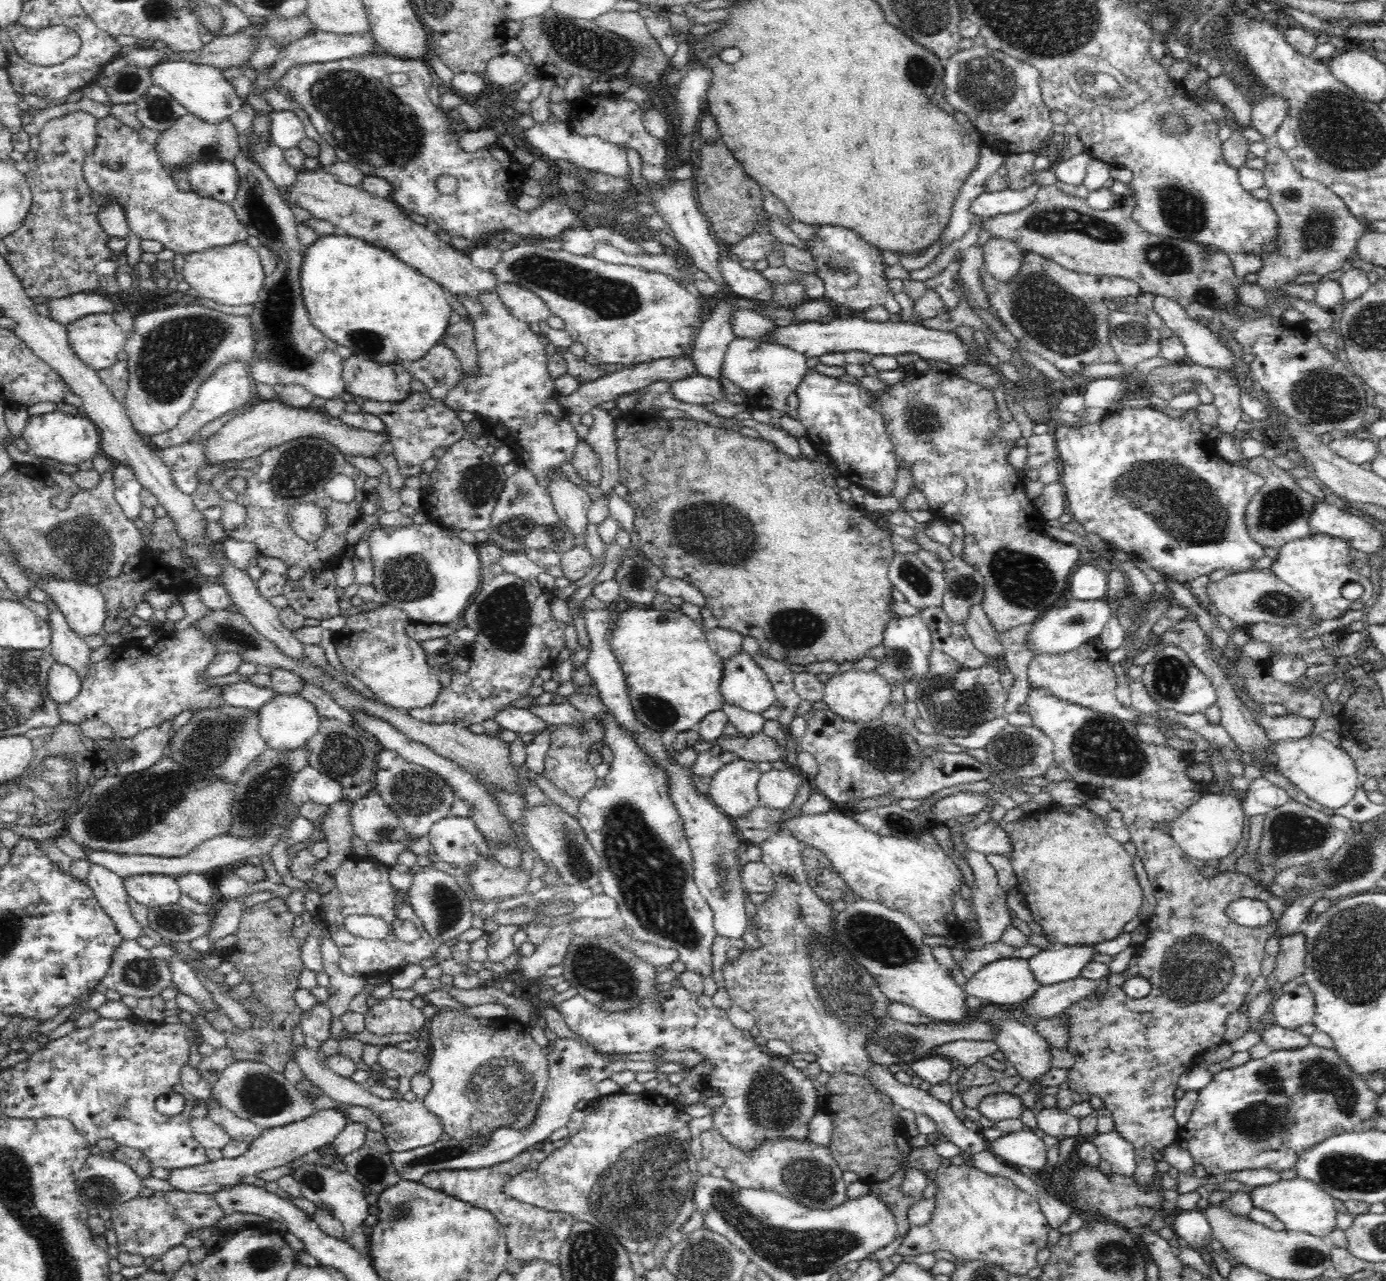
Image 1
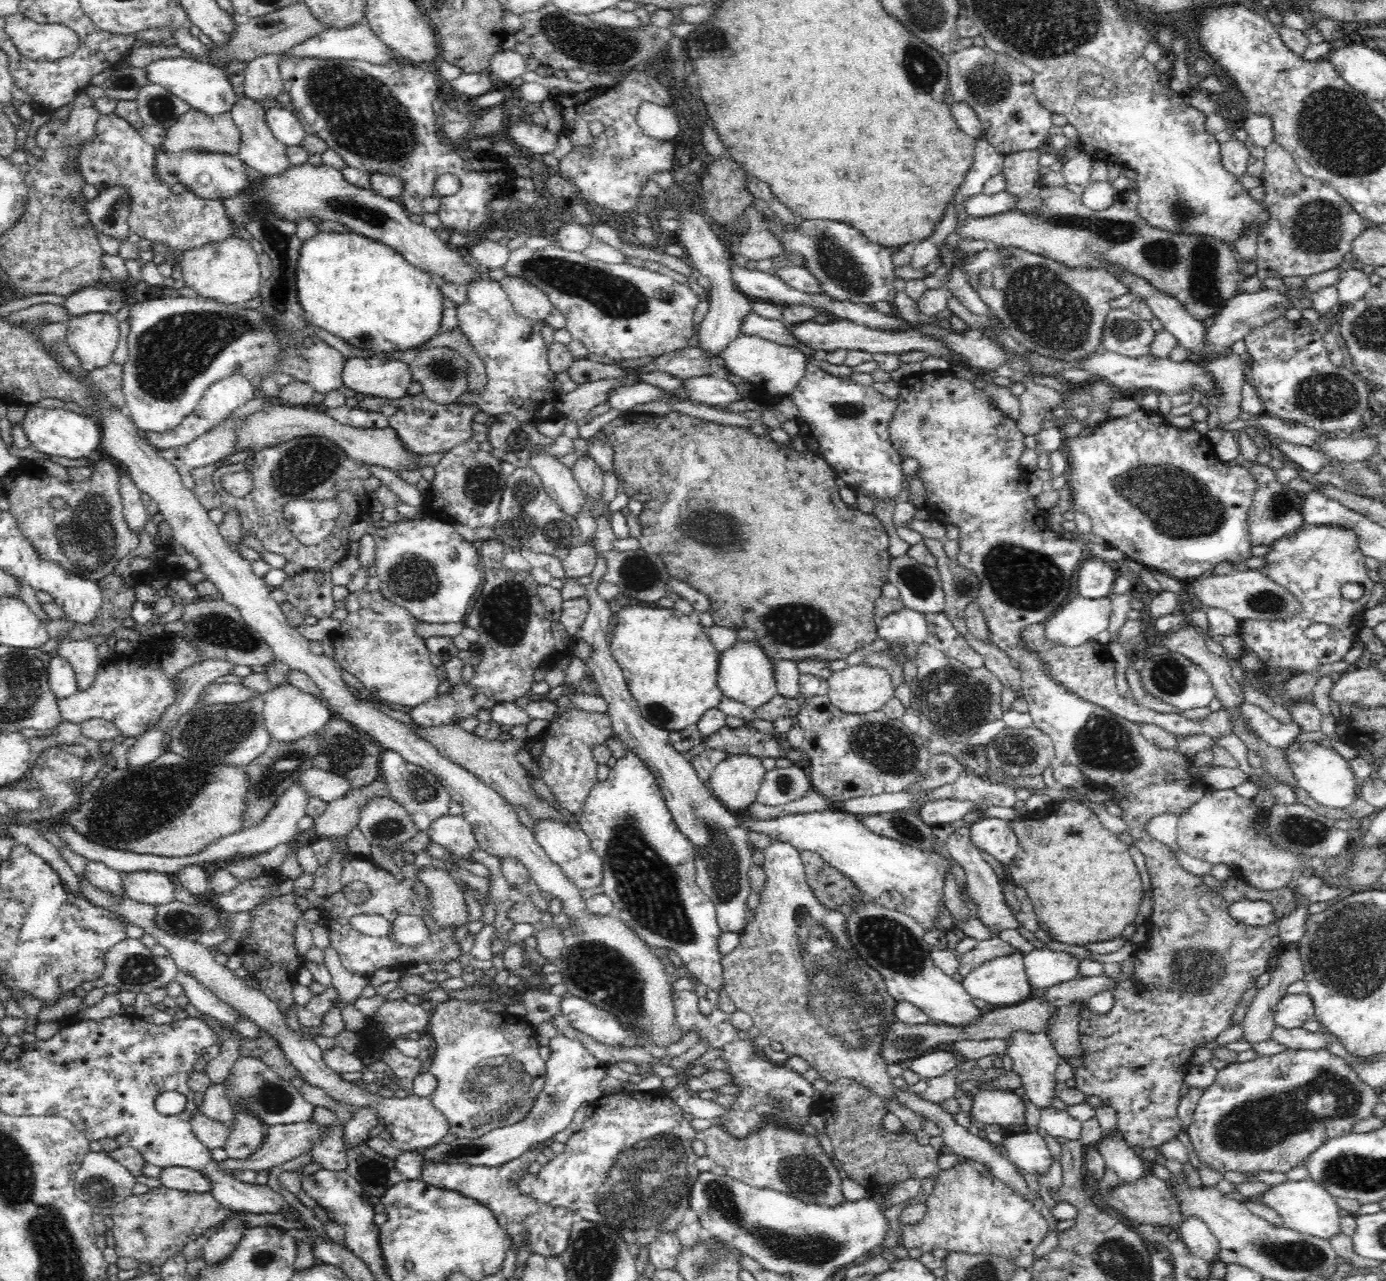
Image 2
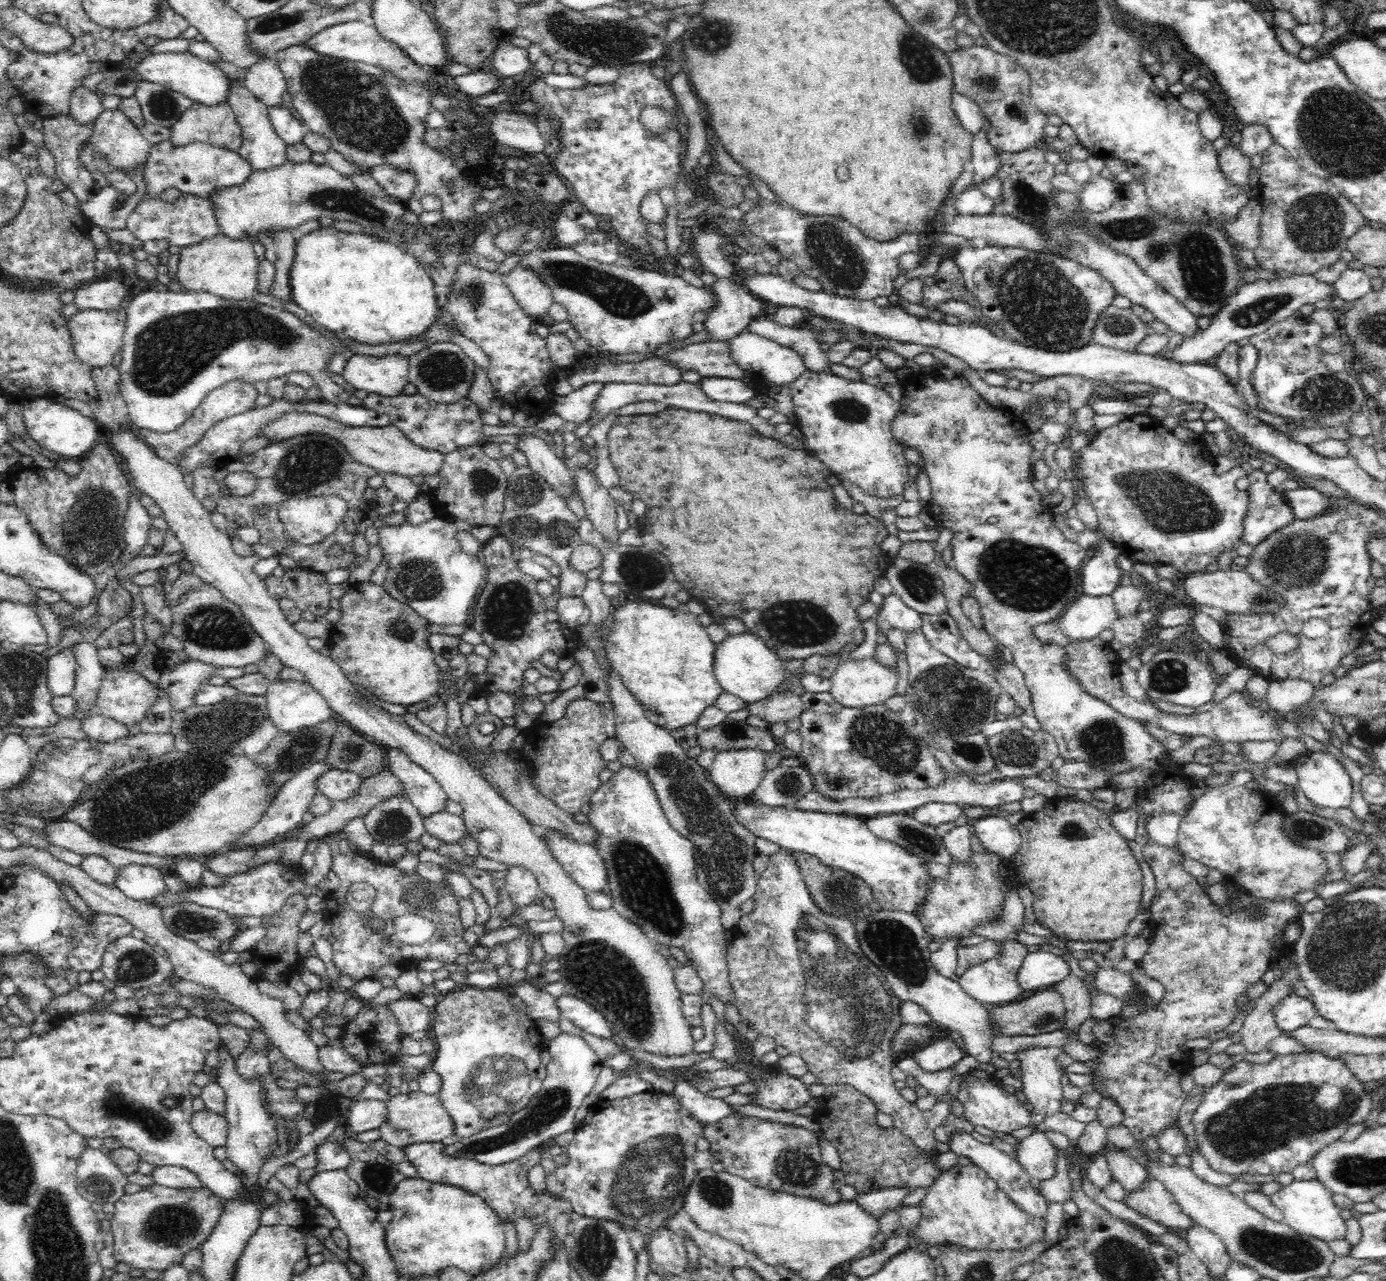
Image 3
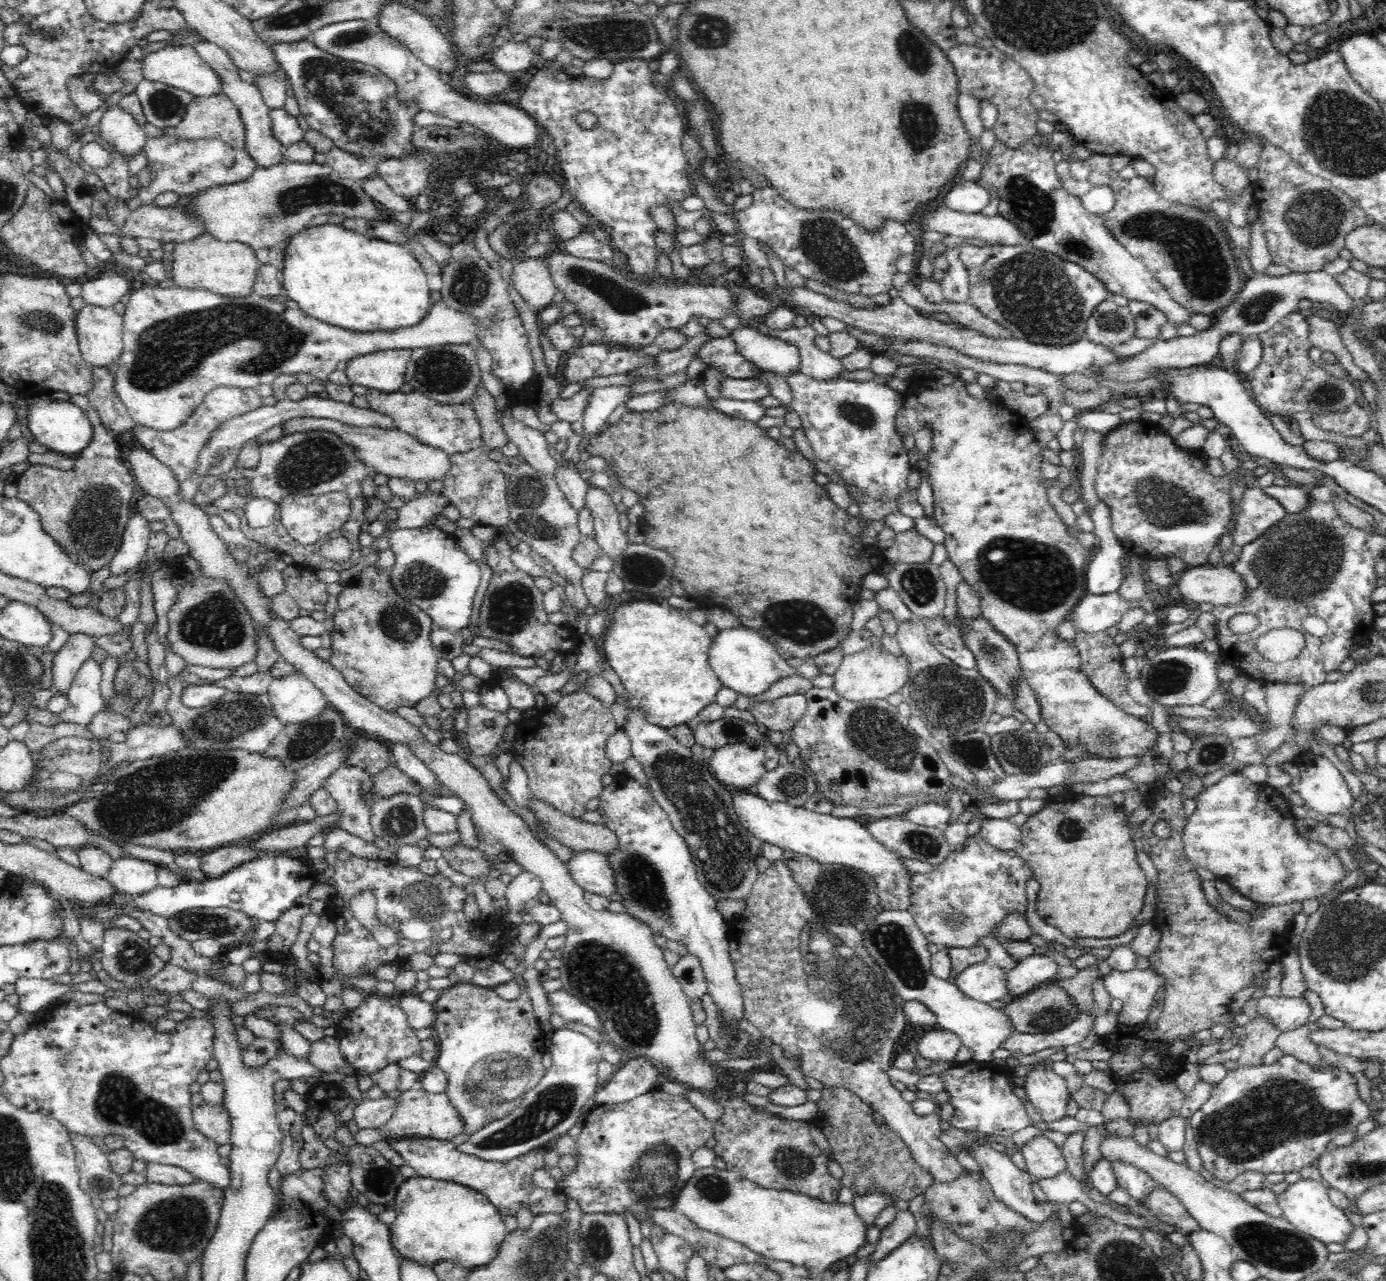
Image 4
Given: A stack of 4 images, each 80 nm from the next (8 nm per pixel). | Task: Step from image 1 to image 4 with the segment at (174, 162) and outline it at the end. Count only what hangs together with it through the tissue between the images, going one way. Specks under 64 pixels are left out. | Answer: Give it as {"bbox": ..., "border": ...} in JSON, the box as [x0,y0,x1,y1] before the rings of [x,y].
{"bbox":[173,92,245,149],"border":[[[224,92],[212,97],[193,97],[183,118],[173,128],[173,133],[179,140],[184,141],[217,138],[238,149],[244,148],[245,144],[245,128],[240,118],[240,111]]]}

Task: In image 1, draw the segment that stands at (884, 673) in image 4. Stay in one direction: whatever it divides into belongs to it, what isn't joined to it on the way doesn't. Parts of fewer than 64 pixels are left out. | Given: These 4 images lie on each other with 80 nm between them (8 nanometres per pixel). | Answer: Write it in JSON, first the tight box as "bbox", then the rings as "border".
{"bbox":[822,670,890,723],"border":[[[848,670],[844,673],[831,675],[824,687],[822,701],[828,708],[836,713],[836,716],[844,717],[850,722],[865,723],[880,718],[884,706],[890,703],[888,679],[876,673],[876,671]]]}

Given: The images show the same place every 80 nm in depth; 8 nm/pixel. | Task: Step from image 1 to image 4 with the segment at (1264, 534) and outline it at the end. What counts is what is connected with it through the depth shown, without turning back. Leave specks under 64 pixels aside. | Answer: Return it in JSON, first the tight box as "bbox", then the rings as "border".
{"bbox":[1233,473,1287,547],"border":[[[1252,473],[1247,474],[1251,485],[1246,487],[1239,506],[1239,517],[1236,519],[1236,530],[1233,542],[1243,547],[1249,542],[1262,537],[1272,526],[1276,526],[1287,517],[1287,511],[1279,499],[1272,498],[1259,487]]]}

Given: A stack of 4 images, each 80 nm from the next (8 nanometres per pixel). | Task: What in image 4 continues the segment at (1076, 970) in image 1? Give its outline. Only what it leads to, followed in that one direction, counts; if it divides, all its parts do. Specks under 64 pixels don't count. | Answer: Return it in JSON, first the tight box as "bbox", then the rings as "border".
{"bbox":[1006,953,1062,999],"border":[[[1052,953],[1028,955],[1016,967],[1006,971],[1006,979],[1009,990],[1011,990],[1011,996],[1007,999],[1018,998],[1026,992],[1055,982],[1054,976],[1059,972],[1058,970],[1062,970],[1062,968],[1056,964]]]}

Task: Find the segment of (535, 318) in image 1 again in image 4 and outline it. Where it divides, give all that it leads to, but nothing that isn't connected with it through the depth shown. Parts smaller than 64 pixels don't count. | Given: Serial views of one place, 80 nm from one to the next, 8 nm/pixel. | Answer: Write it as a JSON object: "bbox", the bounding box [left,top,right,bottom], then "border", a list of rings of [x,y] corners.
{"bbox":[511,257,556,313],"border":[[[528,257],[517,261],[513,266],[511,281],[534,313],[542,312],[552,303],[556,285],[549,276],[544,260]]]}

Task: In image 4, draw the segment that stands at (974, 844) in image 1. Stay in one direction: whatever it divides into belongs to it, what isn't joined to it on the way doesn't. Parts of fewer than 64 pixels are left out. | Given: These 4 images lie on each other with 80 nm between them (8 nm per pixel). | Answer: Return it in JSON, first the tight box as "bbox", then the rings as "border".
{"bbox":[979,818,1021,851],"border":[[[988,818],[980,824],[979,833],[986,843],[1002,851],[1015,850],[1021,842],[1020,827],[1009,819]]]}

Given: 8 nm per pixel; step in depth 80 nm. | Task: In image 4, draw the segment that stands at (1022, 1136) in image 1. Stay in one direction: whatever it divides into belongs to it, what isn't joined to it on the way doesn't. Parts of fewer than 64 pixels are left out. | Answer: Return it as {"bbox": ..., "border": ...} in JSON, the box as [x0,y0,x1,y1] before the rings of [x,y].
{"bbox":[1021,1134,1066,1180],"border":[[[1044,1134],[1032,1138],[1021,1148],[1026,1161],[1027,1172],[1034,1180],[1041,1178],[1054,1178],[1062,1172],[1066,1172],[1066,1157],[1052,1140],[1048,1140]]]}

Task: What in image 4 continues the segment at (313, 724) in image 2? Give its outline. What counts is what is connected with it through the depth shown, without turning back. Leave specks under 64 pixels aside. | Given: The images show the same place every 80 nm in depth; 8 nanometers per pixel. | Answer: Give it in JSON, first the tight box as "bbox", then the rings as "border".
{"bbox":[267,671,329,726],"border":[[[300,671],[273,678],[267,693],[273,713],[284,726],[312,721],[329,706],[324,693]]]}

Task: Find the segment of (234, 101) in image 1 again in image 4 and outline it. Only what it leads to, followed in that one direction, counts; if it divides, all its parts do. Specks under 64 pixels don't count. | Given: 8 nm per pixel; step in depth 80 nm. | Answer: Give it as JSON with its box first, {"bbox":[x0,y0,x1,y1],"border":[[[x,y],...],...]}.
{"bbox":[141,44,223,97],"border":[[[182,44],[182,46],[166,46],[158,52],[152,52],[141,63],[142,78],[152,82],[161,82],[165,85],[182,89],[194,97],[212,97],[222,93],[223,85],[219,73],[213,70],[197,54],[194,46]]]}

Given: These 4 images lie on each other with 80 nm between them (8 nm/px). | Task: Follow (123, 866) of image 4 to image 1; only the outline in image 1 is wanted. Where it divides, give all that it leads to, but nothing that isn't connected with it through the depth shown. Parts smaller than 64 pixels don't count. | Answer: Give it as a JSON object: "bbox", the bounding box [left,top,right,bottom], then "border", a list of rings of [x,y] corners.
{"bbox":[124,874,182,909],"border":[[[162,874],[128,877],[124,885],[127,895],[148,909],[178,903],[182,894],[177,878]]]}

